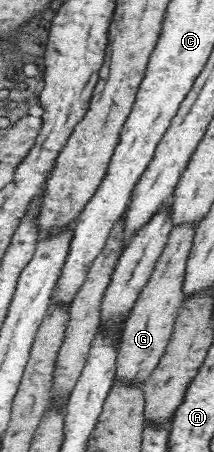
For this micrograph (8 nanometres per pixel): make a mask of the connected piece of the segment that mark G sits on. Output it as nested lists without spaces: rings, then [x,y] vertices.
[[[190,222],[179,223],[171,229],[166,247],[157,259],[150,279],[142,288],[124,323],[115,379],[143,384],[164,355],[174,331],[178,311],[185,298],[183,283],[186,279],[186,263],[190,249],[194,245],[194,233],[196,225]]]

